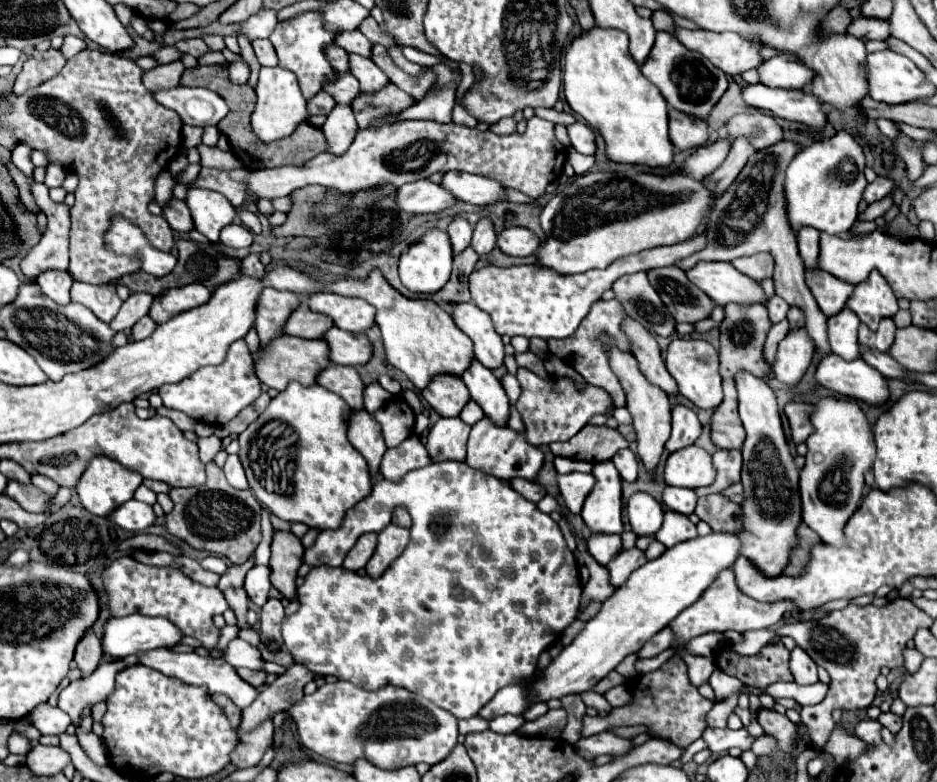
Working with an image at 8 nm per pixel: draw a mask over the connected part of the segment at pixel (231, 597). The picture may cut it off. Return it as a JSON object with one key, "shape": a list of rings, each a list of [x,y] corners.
{"shape":[[[228,587],[226,591],[224,591],[224,597],[226,597],[226,601],[228,601],[228,605],[230,605],[230,609],[236,613],[236,617],[238,617],[238,627],[242,629],[242,627],[248,627],[246,625],[246,613],[248,613],[248,595],[246,595],[246,591],[244,589],[232,589],[232,587]]]}

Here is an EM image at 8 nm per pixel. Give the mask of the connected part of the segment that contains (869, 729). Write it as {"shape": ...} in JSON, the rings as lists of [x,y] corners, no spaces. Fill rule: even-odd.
{"shape":[[[864,719],[860,721],[856,727],[854,727],[854,737],[858,737],[860,741],[864,743],[880,743],[882,737],[880,737],[880,723],[878,721],[872,721],[872,719]]]}

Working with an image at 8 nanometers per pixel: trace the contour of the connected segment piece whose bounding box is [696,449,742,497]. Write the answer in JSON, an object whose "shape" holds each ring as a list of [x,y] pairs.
{"shape":[[[718,449],[714,453],[714,465],[718,469],[718,479],[710,487],[696,491],[698,497],[710,495],[710,493],[720,493],[728,485],[738,483],[741,480],[742,453],[740,450],[728,449],[728,451],[724,451],[724,449]]]}

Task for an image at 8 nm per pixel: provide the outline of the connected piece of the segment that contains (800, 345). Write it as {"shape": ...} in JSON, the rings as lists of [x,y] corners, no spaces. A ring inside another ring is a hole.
{"shape":[[[806,329],[790,331],[786,339],[782,339],[782,343],[778,345],[778,353],[772,363],[774,377],[788,387],[798,385],[806,369],[810,367],[812,357],[814,357],[814,345],[810,343]]]}

